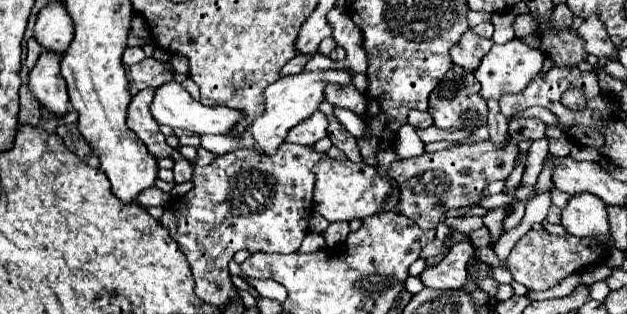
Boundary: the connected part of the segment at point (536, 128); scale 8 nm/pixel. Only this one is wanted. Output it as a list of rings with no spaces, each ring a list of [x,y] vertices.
[[[519,118],[509,122],[509,136],[515,142],[521,140],[539,140],[545,136],[545,124],[537,118]]]

